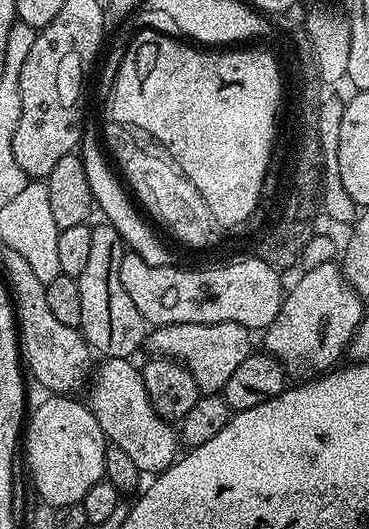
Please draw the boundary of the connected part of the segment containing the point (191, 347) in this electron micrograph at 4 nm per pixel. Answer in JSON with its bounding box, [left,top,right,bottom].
[148,322,252,394]

